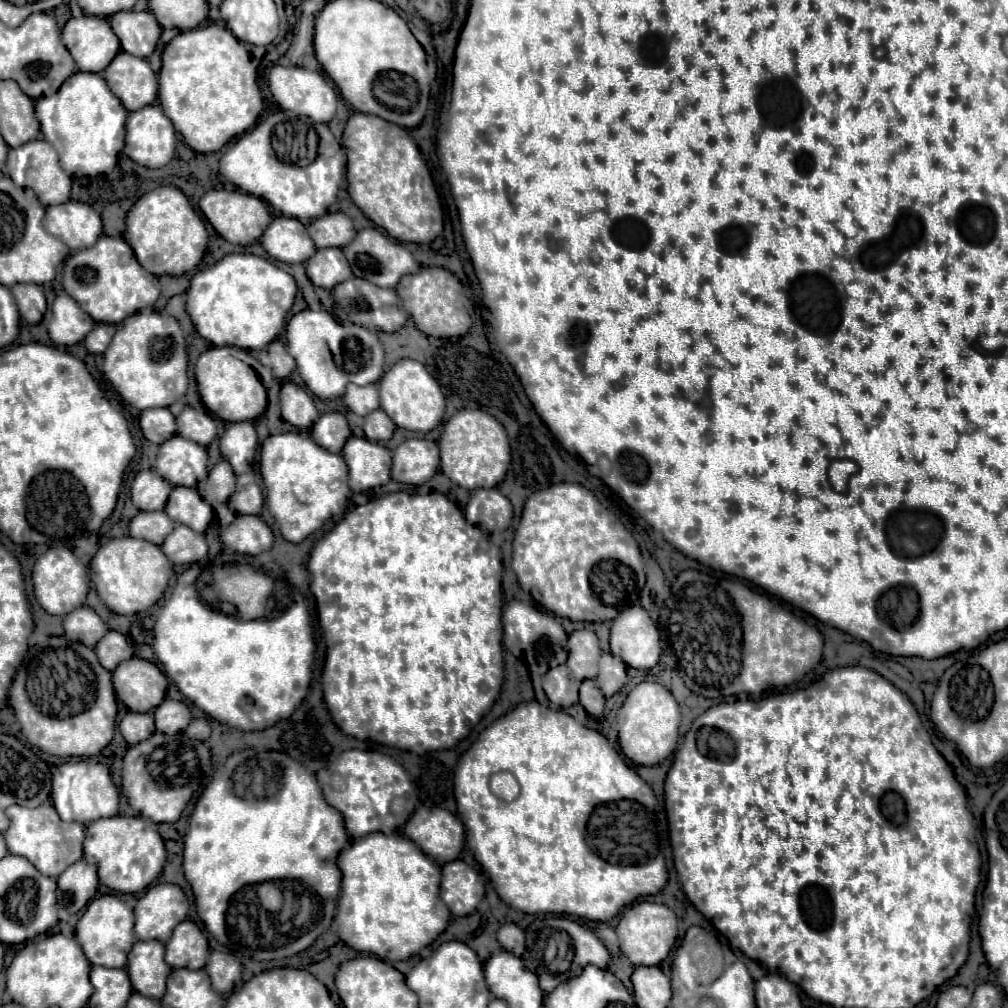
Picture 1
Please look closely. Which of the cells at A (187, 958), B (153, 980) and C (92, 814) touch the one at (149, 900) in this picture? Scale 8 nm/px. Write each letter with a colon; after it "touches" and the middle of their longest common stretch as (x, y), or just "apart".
A: touches (174, 928)
B: touches (151, 939)
C: apart

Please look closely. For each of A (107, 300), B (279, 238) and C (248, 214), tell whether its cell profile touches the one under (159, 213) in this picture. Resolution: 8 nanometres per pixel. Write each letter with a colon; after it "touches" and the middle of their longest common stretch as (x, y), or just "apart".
A: touches (137, 259)
B: apart
C: touches (202, 216)

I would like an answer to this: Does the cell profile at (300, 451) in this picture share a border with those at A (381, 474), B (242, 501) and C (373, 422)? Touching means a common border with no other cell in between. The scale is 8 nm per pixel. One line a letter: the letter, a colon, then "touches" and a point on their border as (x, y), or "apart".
A: touches (347, 472)
B: touches (264, 493)
C: apart

